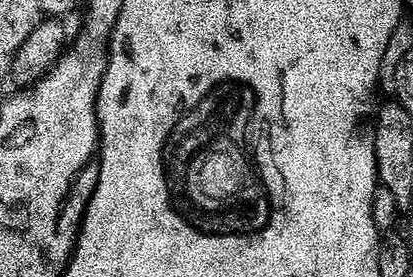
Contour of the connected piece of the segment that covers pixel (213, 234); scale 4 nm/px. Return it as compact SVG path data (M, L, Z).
M225 75L225 79L213 79L201 95L191 97L177 111L177 119L173 119L173 127L161 135L161 147L157 151L157 164L161 167L161 184L165 191L165 204L169 211L189 227L189 231L197 231L197 235L206 235L209 239L257 239L257 235L265 235L269 227L273 227L273 218L277 215L279 205L271 201L273 191L269 188L268 181L265 181L265 171L258 167L255 160L257 152L261 151L261 131L265 131L265 115L261 111L261 95L257 95L257 87L249 83L249 79L237 79L237 75Z

